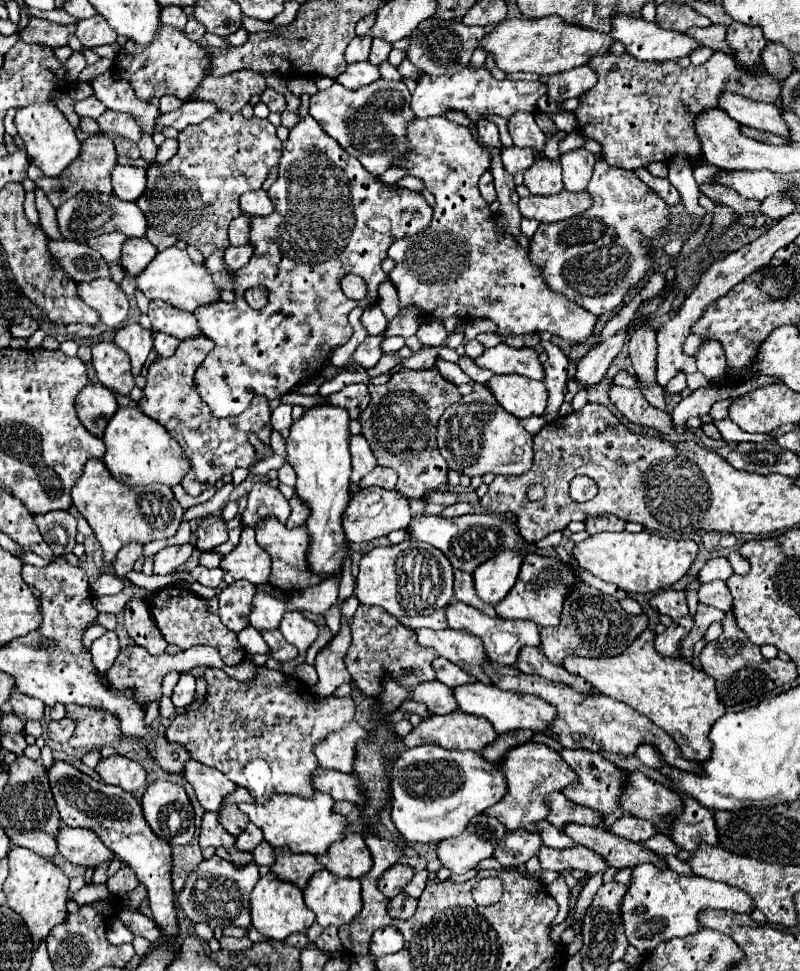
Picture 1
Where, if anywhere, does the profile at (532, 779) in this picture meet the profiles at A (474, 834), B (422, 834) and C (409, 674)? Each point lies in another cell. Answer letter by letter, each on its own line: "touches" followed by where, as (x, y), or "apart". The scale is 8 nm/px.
A: touches (497, 819)
B: touches (507, 789)
C: apart

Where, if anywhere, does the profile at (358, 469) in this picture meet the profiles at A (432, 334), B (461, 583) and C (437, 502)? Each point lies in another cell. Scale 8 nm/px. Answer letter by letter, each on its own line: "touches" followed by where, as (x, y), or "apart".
A: apart
B: apart
C: apart

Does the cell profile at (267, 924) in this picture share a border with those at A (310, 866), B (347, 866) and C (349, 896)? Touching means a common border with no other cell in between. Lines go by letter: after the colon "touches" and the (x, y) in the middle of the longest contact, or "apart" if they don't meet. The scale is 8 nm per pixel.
A: touches (285, 880)
B: apart
C: touches (307, 905)

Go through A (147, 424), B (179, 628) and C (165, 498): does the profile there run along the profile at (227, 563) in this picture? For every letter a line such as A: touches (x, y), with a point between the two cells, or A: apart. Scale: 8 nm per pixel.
A: apart
B: apart
C: apart

